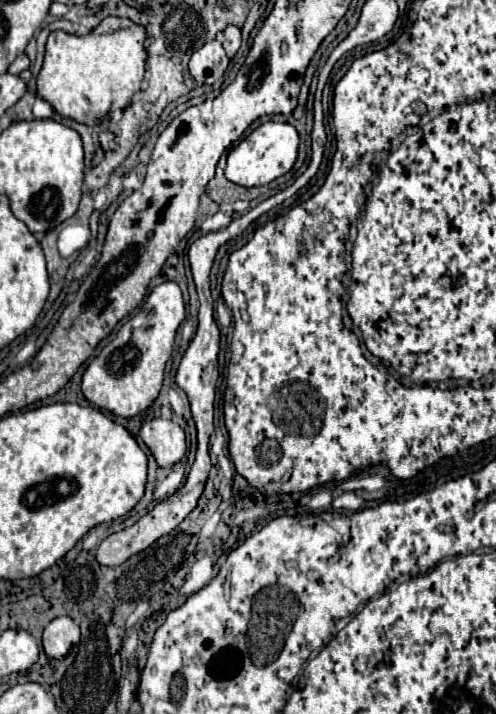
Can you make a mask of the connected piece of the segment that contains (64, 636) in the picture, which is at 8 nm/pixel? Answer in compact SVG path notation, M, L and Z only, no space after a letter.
M58 617L50 621L42 637L46 655L54 659L62 659L70 651L70 647L76 645L78 641L80 641L80 629L70 617Z

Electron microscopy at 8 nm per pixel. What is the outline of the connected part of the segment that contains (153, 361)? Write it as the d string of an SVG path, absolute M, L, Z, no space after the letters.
M174 281L156 285L142 309L120 327L116 337L86 367L82 377L84 397L96 407L108 409L120 417L134 417L146 411L158 397L164 379L164 367L172 355L176 329L182 321L184 299L180 287Z

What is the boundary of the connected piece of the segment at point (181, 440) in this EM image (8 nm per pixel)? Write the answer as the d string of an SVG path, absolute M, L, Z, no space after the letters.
M160 417L146 421L140 429L140 437L160 467L172 467L186 455L186 435L174 421Z

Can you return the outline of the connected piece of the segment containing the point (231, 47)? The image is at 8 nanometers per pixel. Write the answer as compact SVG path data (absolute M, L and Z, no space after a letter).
M230 25L224 29L222 33L222 47L226 51L226 55L232 59L236 55L236 51L240 49L240 41L242 41L242 35L240 35L240 29Z

